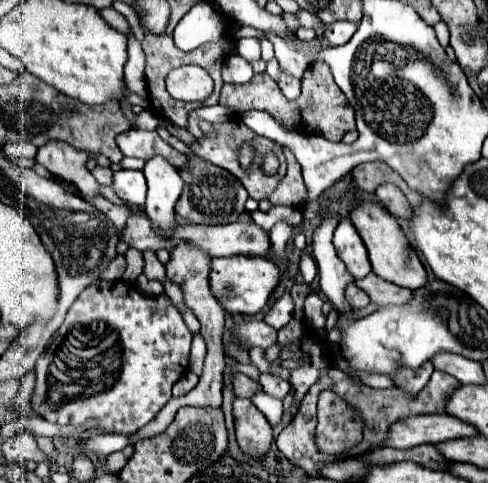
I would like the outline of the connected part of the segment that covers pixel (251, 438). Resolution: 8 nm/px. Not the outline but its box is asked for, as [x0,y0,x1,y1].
[234,398,274,458]

